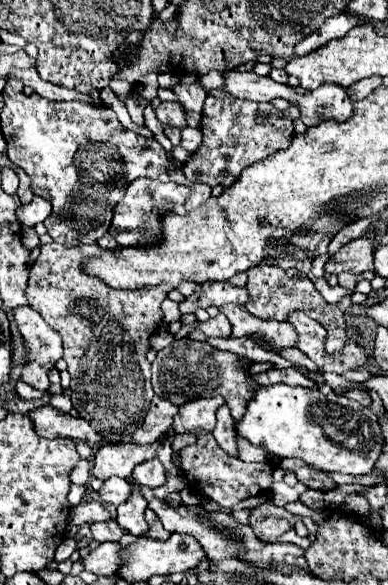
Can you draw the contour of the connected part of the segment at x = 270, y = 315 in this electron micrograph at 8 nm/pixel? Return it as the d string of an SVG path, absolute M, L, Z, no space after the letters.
M259 263L255 267L251 267L247 271L248 281L246 288L261 288L261 293L255 293L255 295L249 295L251 299L247 301L247 309L249 313L253 313L255 317L261 317L261 319L277 319L277 321L285 321L287 315L291 311L301 311L301 313L307 313L311 319L319 321L321 325L325 325L327 329L327 351L333 353L333 351L339 351L345 341L347 341L347 327L345 327L345 315L343 311L337 307L337 305L329 305L321 293L315 289L315 285L299 271L295 269L281 269L281 267L275 267L275 265L267 265L267 263Z

